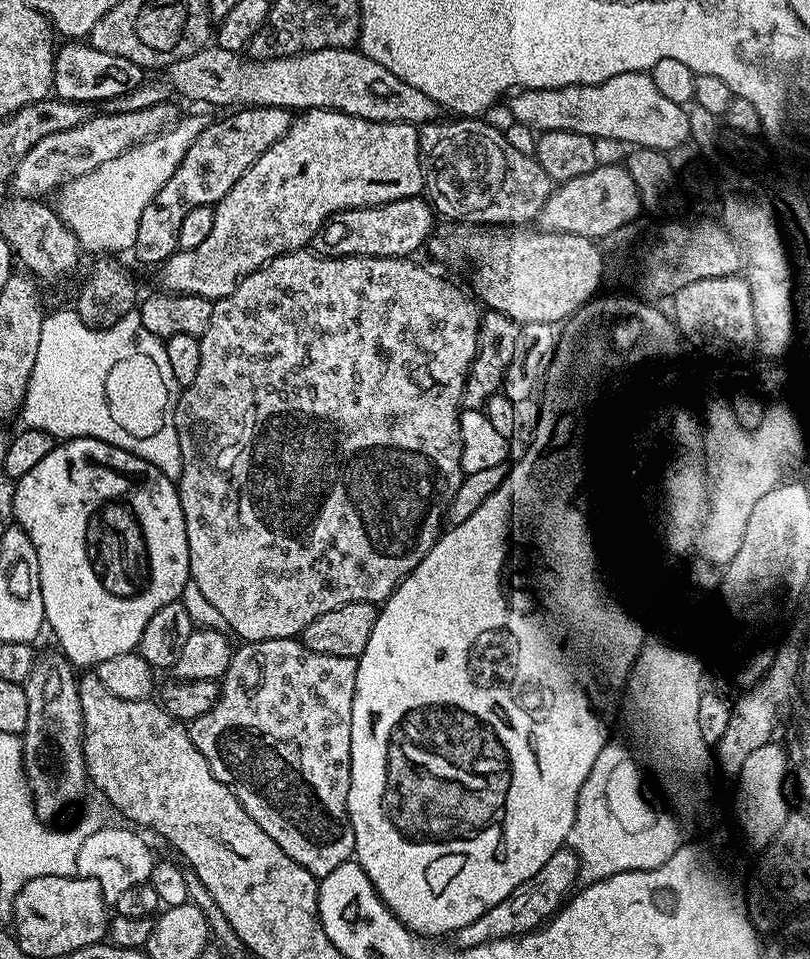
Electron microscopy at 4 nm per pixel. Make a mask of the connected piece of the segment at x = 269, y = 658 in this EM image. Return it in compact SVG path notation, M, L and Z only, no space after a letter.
M297 639L283 640L249 640L241 643L233 651L228 668L218 684L218 695L212 701L212 707L206 714L191 721L190 737L202 758L206 758L206 766L210 766L210 774L218 778L222 786L226 786L238 798L238 802L250 814L253 822L260 827L272 841L286 853L298 866L302 866L311 876L323 878L330 870L338 870L348 860L353 859L356 847L354 834L348 824L348 795L350 794L350 714L352 699L356 689L356 660L342 658L330 654L314 654Z

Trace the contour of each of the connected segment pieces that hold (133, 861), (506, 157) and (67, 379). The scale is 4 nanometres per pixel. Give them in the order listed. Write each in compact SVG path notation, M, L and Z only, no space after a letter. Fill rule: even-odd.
M100 828L89 831L76 859L76 872L86 880L96 880L105 901L114 902L130 886L146 884L152 878L154 855L144 845L139 831L128 828ZM136 831L136 832L131 832Z
M437 118L429 120L427 124L419 125L418 135L420 138L420 169L424 175L424 192L430 201L433 209L437 213L444 215L443 219L448 222L459 222L461 224L479 224L481 226L520 226L525 223L527 216L535 217L539 211L539 206L543 204L548 195L552 193L554 182L546 174L546 170L542 170L542 166L536 161L535 156L527 156L526 154L518 154L518 150L514 150L514 146L510 146L510 142L506 142L503 131L499 127L495 128L492 124L487 124L484 118L448 118L452 120L444 120L445 118Z
M71 307L61 312L49 311L42 322L42 339L38 345L38 362L30 374L24 395L22 422L24 428L33 428L61 441L94 438L110 446L118 446L162 470L166 478L179 481L182 474L182 454L178 450L178 434L170 422L174 411L174 393L178 385L174 370L166 358L164 341L150 334L142 326L139 311L132 311L109 328L93 328L83 324Z

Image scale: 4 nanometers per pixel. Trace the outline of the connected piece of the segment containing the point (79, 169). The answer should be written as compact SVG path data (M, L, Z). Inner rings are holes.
M172 102L158 106L146 106L146 110L133 112L108 112L104 116L93 115L70 130L60 130L58 134L46 134L38 146L34 146L18 162L16 172L12 175L10 188L20 198L44 198L47 192L55 190L59 184L67 180L90 174L102 166L102 162L110 162L110 158L118 158L135 144L150 140L160 132L171 129L178 119L178 111ZM96 116L96 117L95 117Z

